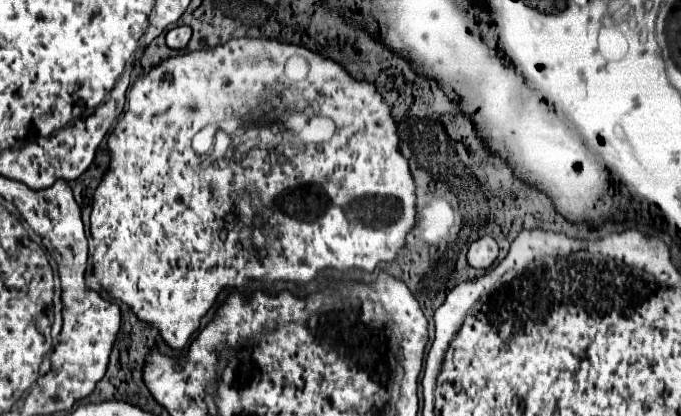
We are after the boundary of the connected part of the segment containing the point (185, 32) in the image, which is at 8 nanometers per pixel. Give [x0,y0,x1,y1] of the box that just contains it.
[167,25,191,49]

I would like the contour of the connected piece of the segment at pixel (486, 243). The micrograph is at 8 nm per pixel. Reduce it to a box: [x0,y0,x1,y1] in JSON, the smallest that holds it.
[467,235,499,269]

